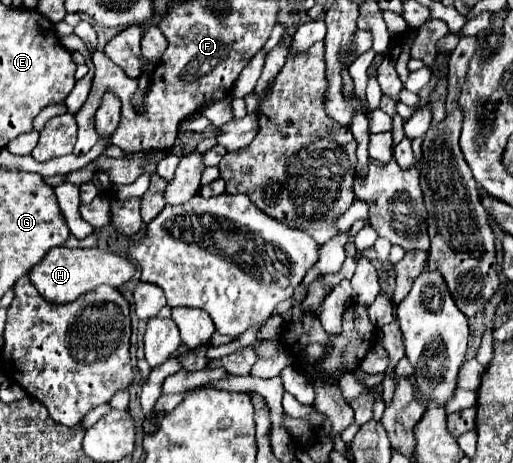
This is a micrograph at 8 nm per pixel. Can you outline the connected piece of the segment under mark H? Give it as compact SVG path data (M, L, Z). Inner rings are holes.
M58 246L46 252L46 256L30 268L28 278L42 294L44 300L52 304L68 304L74 302L78 296L94 290L100 284L108 284L112 288L120 288L134 276L136 268L130 264L128 258L118 256L114 252L106 252L102 248L66 248Z

